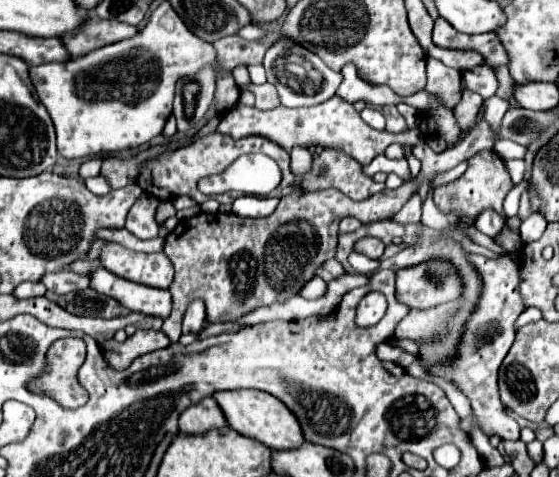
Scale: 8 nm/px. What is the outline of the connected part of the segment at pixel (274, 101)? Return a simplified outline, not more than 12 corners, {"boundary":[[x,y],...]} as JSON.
{"boundary":[[249,84],[255,94],[255,108],[273,110],[279,96],[273,84]]}

